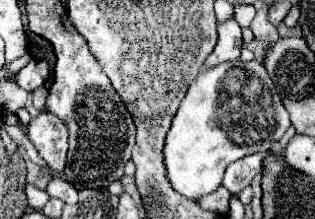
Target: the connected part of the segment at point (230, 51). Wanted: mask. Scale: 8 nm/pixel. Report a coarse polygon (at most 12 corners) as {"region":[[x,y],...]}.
{"region":[[235,18],[221,22],[207,68],[237,60],[243,48],[241,26]]}

